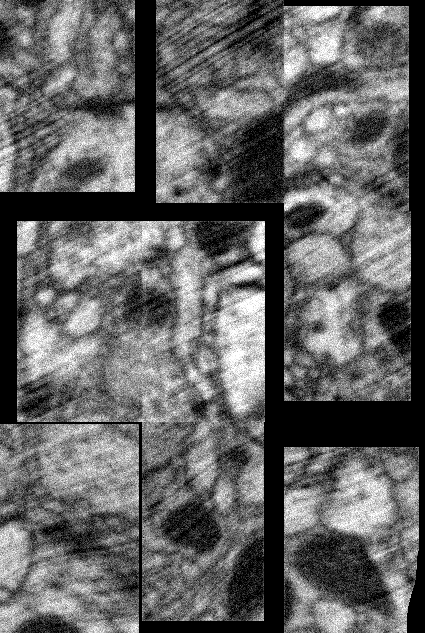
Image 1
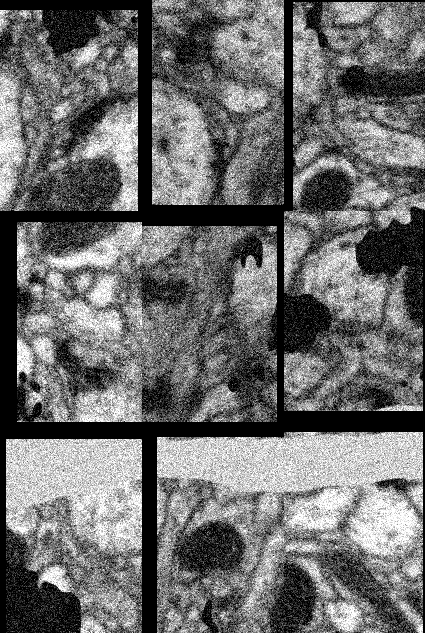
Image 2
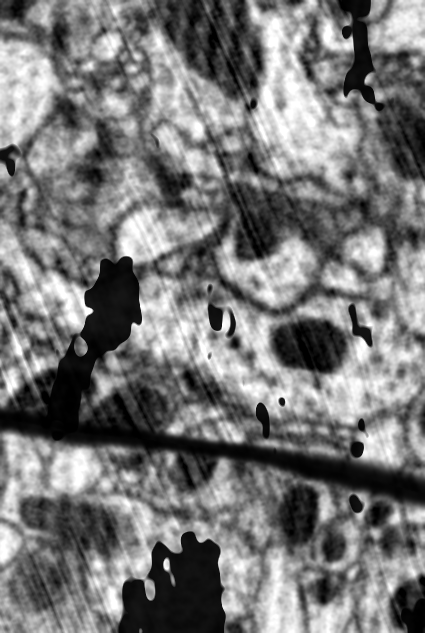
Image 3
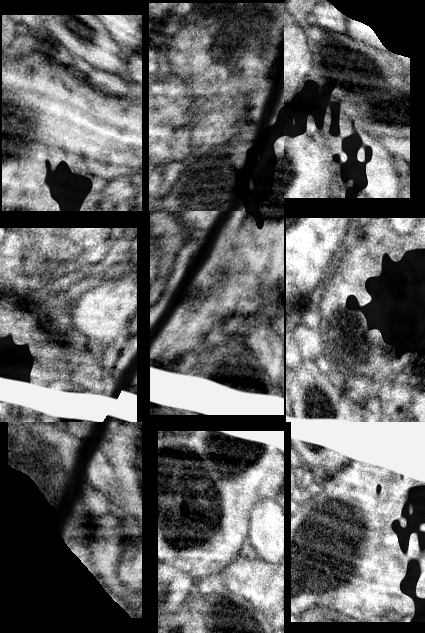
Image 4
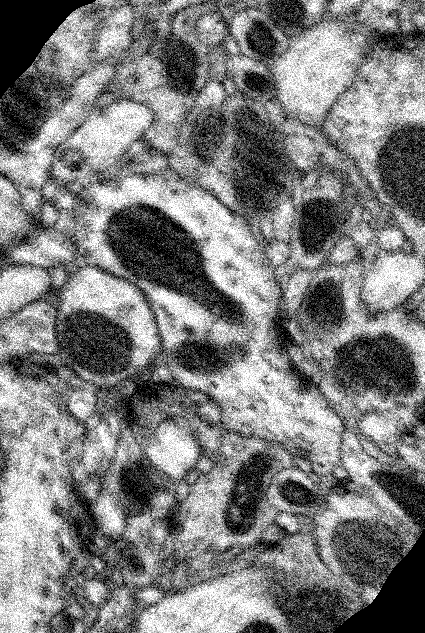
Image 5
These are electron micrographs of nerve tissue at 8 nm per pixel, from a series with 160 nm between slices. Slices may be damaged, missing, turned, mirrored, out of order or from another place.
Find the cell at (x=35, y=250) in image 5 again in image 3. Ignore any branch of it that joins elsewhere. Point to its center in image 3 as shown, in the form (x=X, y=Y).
(x=337, y=276)

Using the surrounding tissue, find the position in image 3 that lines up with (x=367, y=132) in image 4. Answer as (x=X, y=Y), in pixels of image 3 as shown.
(x=415, y=428)

